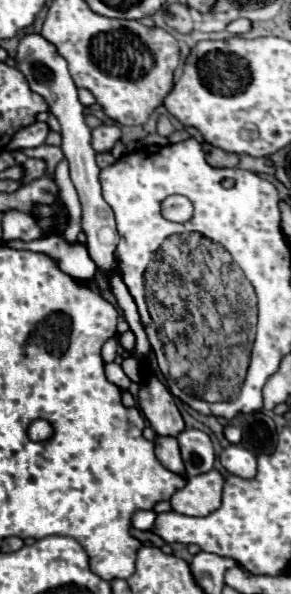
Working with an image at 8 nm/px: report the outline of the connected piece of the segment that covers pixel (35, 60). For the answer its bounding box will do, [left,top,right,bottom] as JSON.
[18,34,152,364]

